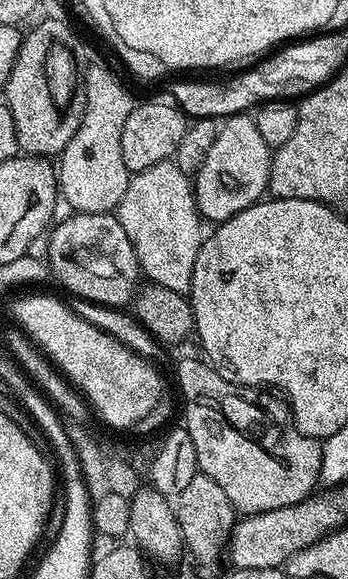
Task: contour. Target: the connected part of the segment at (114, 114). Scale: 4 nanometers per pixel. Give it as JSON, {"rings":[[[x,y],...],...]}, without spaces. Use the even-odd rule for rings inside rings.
{"rings":[[[93,64],[84,69],[85,73],[85,113],[75,138],[67,142],[61,151],[56,178],[59,192],[70,203],[72,211],[112,213],[123,194],[127,194],[130,172],[127,162],[123,162],[123,125],[135,99],[125,89],[125,84],[109,68]]]}

